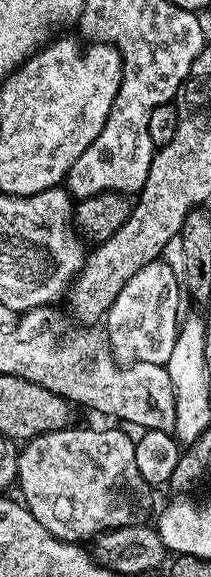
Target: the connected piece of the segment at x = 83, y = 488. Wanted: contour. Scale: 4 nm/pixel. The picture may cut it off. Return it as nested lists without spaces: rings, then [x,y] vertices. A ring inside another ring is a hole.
[[[71,427],[34,437],[21,446],[16,482],[22,488],[21,500],[54,537],[86,543],[109,529],[137,525],[149,518],[152,487],[136,467],[135,438],[122,429]]]

